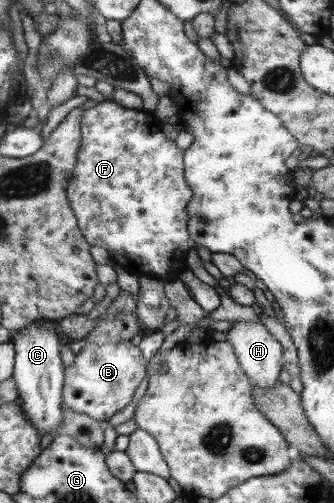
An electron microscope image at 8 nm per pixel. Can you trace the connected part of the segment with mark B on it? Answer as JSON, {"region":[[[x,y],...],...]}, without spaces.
{"region":[[[128,340],[110,342],[104,345],[86,344],[74,356],[74,360],[65,367],[63,386],[61,387],[61,401],[70,412],[86,415],[94,421],[107,421],[117,411],[122,410],[131,402],[133,393],[139,383],[147,375],[145,361],[140,354],[140,348]]]}

